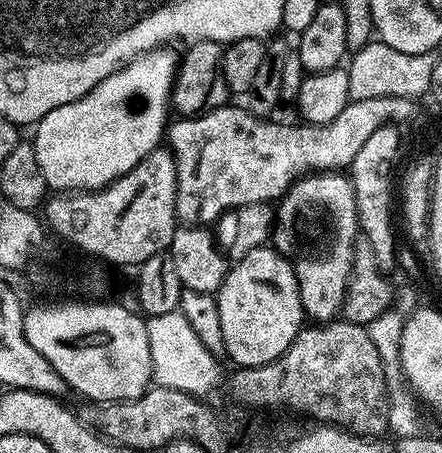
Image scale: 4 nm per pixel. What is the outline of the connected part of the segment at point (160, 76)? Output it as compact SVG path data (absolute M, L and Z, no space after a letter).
M169 49L147 51L107 77L98 87L91 89L88 95L59 109L51 109L51 113L44 115L41 122L36 124L37 136L32 136L31 142L46 188L57 193L98 191L146 159L162 142L171 119L173 78L177 76L178 62L178 56L173 56Z

